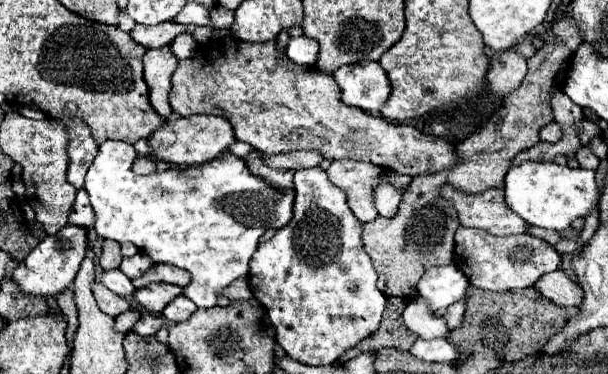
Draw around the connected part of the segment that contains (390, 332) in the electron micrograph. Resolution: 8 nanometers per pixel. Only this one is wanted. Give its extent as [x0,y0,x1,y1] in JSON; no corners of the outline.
[350,297,418,357]

